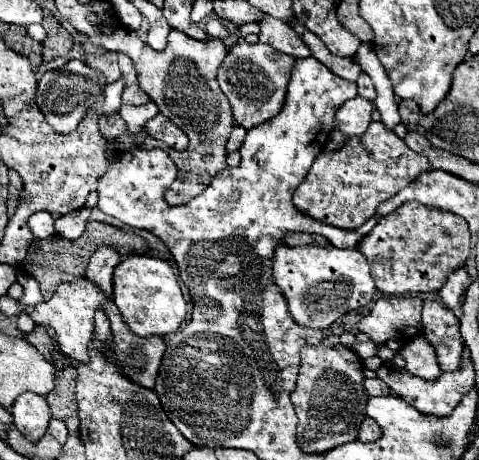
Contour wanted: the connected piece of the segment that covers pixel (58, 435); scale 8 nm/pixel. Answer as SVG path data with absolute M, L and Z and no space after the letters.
M50 420L50 426L48 426L48 432L58 440L58 442L66 442L66 438L68 438L68 430L66 430L66 426L64 426L64 422L60 422L60 420Z

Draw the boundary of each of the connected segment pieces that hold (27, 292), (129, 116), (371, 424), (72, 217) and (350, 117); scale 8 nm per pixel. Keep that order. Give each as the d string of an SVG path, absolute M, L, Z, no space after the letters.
M18 272L18 282L24 286L24 296L18 300L20 304L26 304L26 306L36 306L36 304L44 302L40 288L38 288L38 282L36 282L32 276L26 276L26 274Z
M148 100L144 106L138 106L138 108L124 106L122 114L124 114L124 120L128 124L128 132L136 134L152 116L158 114L158 106L152 100Z
M364 418L364 422L362 422L362 426L360 426L360 434L358 434L358 440L360 442L374 442L374 440L378 440L378 438L382 438L382 430L380 430L380 426L372 420L372 418Z
M80 208L80 210L74 210L74 212L68 212L68 214L60 216L54 222L56 234L60 234L60 236L64 236L68 240L80 238L82 232L84 232L84 228L86 228L88 216L90 216L90 210L88 208Z
M360 96L344 102L334 114L334 130L342 132L348 138L364 134L370 124L372 110L374 110L374 104Z

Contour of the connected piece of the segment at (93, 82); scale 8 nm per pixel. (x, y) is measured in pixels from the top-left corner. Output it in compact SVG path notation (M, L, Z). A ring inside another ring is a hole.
M70 60L66 66L62 66L60 70L54 72L46 72L42 74L40 82L38 82L38 94L36 94L36 102L46 118L46 122L60 134L70 134L76 130L76 126L82 122L86 110L90 110L98 98L98 94L102 94L106 88L104 76L98 74L98 70L90 68L86 62L82 60Z

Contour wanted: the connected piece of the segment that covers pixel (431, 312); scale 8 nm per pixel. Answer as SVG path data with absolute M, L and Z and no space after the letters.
M424 300L422 312L422 336L432 342L438 354L442 370L454 370L460 366L462 336L458 330L458 320L452 310L444 308L436 300Z

